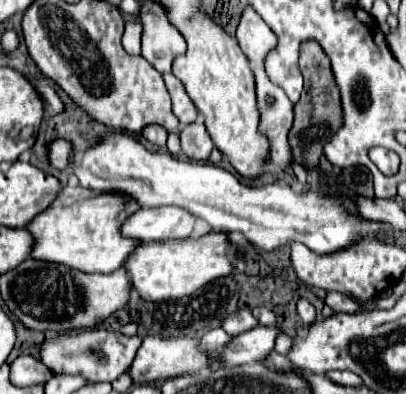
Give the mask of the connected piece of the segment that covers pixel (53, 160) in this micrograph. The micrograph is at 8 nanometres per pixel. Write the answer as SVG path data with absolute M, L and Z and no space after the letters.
M54 138L46 144L46 152L48 152L48 162L56 168L56 170L64 170L70 162L70 152L72 152L72 144L64 138Z

